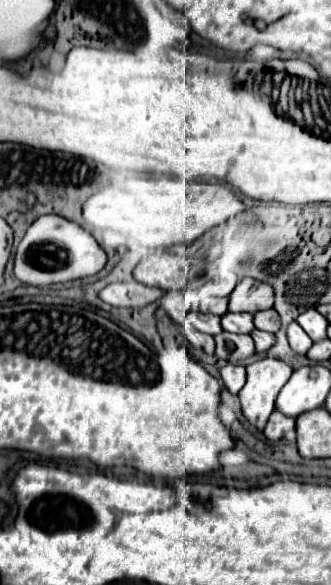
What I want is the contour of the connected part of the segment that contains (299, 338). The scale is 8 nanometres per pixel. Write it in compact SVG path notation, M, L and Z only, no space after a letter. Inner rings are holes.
M291 323L289 327L287 327L287 337L289 337L289 345L291 345L291 349L295 351L295 353L301 353L301 355L305 355L307 351L309 351L309 347L313 345L313 341L309 339L309 335L299 327L299 323Z

